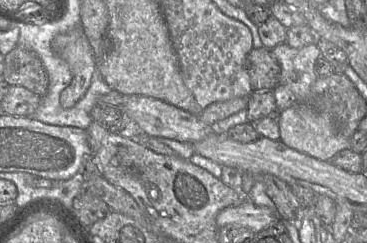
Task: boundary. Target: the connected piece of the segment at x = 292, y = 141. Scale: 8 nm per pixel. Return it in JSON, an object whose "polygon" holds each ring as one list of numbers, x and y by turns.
{"polygon":[[300,101,280,111,280,140,292,149,323,161,332,161,338,152,351,146,351,139,338,131,329,116]]}

